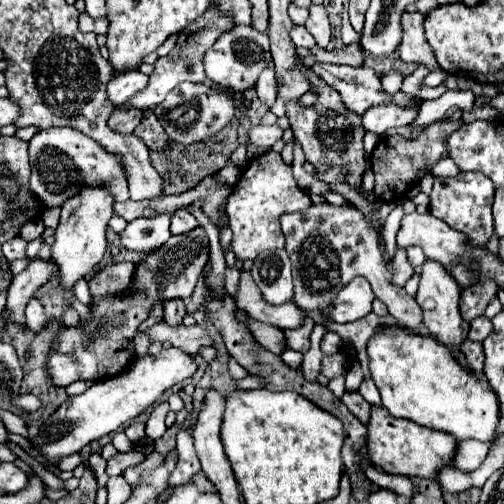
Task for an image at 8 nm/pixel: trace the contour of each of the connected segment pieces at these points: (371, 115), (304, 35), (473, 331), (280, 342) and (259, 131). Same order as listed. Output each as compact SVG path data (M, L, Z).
M410 102L406 106L398 104L384 104L384 106L374 106L364 114L364 128L374 134L386 134L392 132L394 128L408 126L418 118L420 112L420 102Z
M294 26L292 32L290 32L290 38L296 46L304 46L304 48L312 48L316 46L316 40L314 36L306 30L306 26Z
M478 316L470 322L470 334L468 340L476 340L476 342L484 342L486 336L492 332L492 322L486 316Z
M248 318L246 326L248 326L248 330L252 332L252 336L254 336L264 348L268 348L270 352L274 352L276 356L280 356L282 350L286 348L286 340L284 340L280 328L274 328L274 326L270 326L270 324L262 324L262 322L254 320L254 318Z
M258 124L258 126L254 126L250 130L250 140L248 142L270 148L270 146L274 146L282 138L282 134L284 134L284 130L278 124L274 124L274 126L260 126Z

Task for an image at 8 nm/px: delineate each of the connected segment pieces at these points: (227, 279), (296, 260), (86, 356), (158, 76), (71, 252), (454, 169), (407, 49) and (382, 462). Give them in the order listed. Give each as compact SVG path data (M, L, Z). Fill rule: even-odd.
M234 266L224 270L224 286L226 286L226 292L230 292L232 296L238 290L238 276L240 276L240 270Z
M328 202L312 204L300 212L282 216L282 232L286 236L286 252L294 268L294 302L302 310L320 310L330 306L334 294L340 292L356 276L366 278L378 300L388 306L388 312L404 328L420 328L422 308L410 298L404 288L392 284L392 272L382 258L374 230L354 206L334 206Z
M204 228L194 232L170 236L170 240L144 256L136 264L130 288L124 294L102 296L98 304L88 304L88 318L80 318L78 328L62 328L50 342L46 356L46 370L54 386L68 386L76 380L106 380L122 374L136 358L132 340L138 326L150 316L154 304L162 304L174 298L188 298L202 276L202 268L208 262L208 238Z
M210 6L198 20L194 20L194 24L188 24L178 34L178 42L176 42L174 50L166 58L160 58L154 64L154 72L150 74L150 80L148 80L146 88L136 92L128 102L120 104L118 108L124 108L124 110L126 108L136 108L136 110L156 108L176 84L180 84L180 82L204 82L206 74L204 74L204 68L202 68L202 56L214 44L214 40L218 40L218 36L222 36L222 32L230 30L232 26L234 24L230 24L230 20L226 20L226 16L218 16L218 10L214 6Z
M84 186L76 196L62 204L62 218L56 228L56 242L52 246L52 260L60 270L60 288L70 290L82 276L90 274L102 260L106 250L106 228L112 216L114 196L104 186Z
M442 158L432 166L432 174L434 176L456 176L460 170L458 166L450 160L450 158Z
M414 12L402 14L402 42L398 46L398 54L404 62L414 64L426 64L430 70L438 68L438 62L434 60L434 52L430 44L426 44L424 38L424 16Z
M372 406L370 422L366 424L366 450L370 462L386 474L400 474L410 478L434 478L436 468L452 466L456 438L448 432L422 428L408 420L394 420L382 406Z

